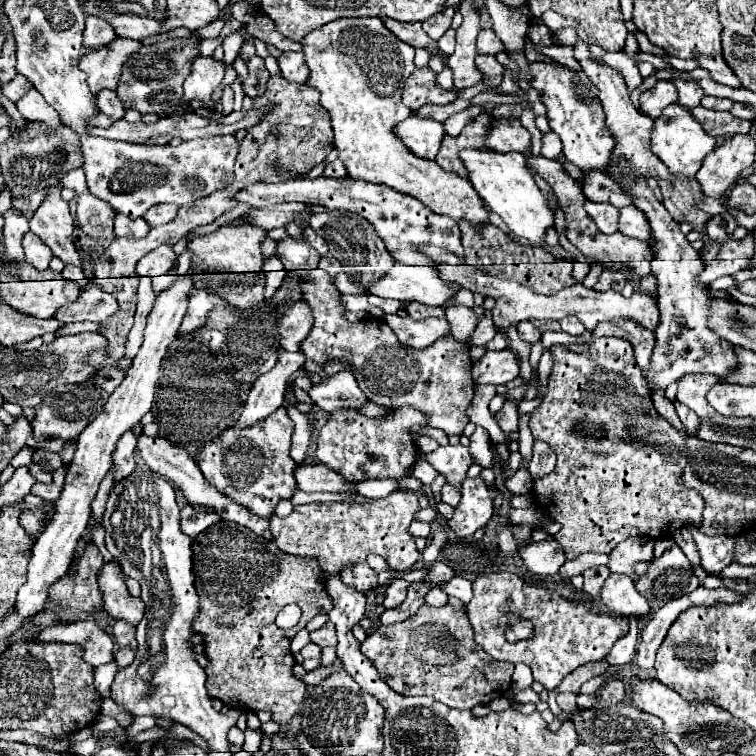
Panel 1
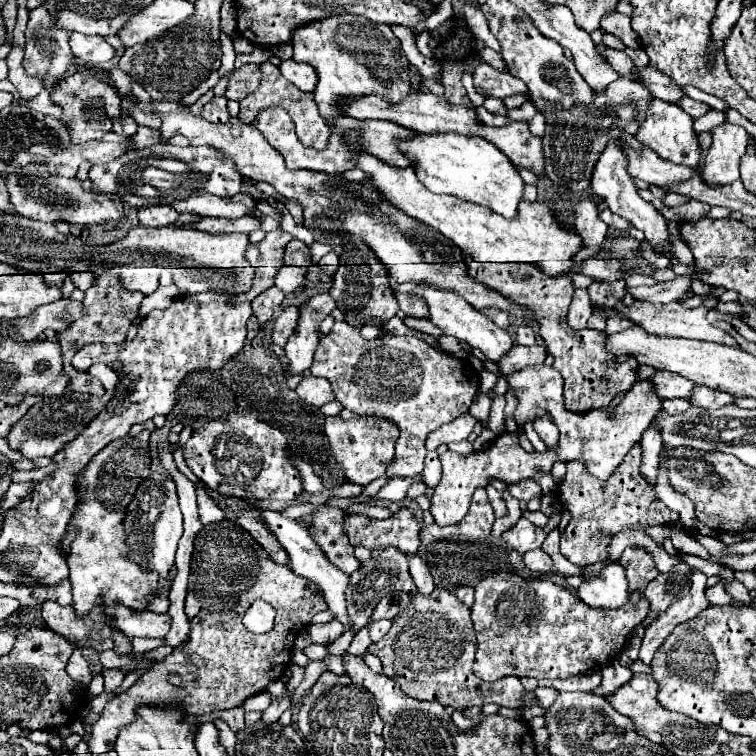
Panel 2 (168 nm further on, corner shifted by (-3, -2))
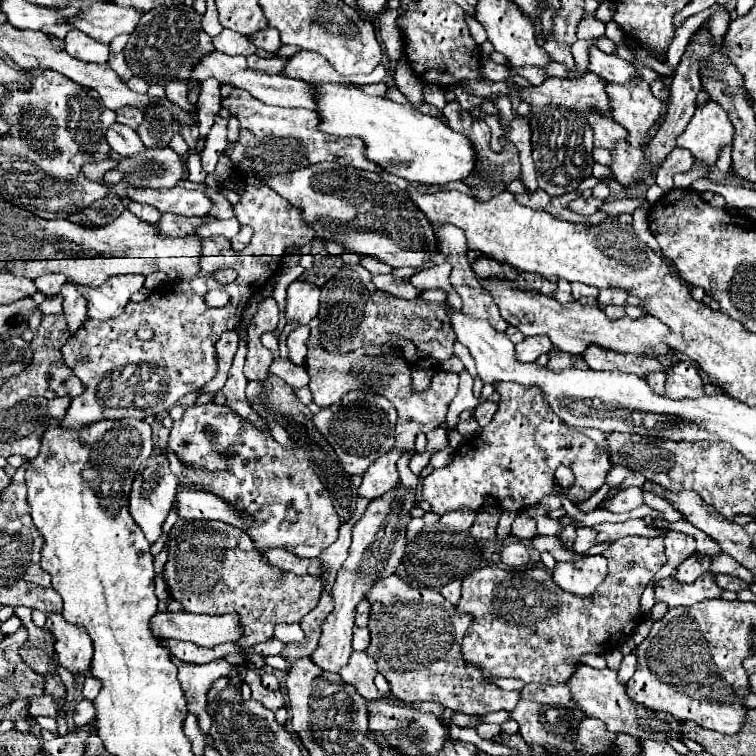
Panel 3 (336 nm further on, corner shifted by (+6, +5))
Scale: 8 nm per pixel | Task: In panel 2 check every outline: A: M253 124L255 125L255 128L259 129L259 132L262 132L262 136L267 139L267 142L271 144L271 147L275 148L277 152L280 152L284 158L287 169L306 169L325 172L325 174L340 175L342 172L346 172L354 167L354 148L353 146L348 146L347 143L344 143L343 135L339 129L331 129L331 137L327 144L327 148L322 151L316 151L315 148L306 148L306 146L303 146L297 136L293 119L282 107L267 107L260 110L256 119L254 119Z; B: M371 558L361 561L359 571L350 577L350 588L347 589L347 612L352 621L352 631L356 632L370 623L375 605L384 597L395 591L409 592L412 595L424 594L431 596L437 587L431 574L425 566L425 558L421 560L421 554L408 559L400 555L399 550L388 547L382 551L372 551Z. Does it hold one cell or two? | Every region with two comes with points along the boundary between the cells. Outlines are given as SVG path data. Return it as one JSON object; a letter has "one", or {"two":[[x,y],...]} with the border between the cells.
{"A":"one","B":{"two":[[409,559],[407,569],[420,592]]}}

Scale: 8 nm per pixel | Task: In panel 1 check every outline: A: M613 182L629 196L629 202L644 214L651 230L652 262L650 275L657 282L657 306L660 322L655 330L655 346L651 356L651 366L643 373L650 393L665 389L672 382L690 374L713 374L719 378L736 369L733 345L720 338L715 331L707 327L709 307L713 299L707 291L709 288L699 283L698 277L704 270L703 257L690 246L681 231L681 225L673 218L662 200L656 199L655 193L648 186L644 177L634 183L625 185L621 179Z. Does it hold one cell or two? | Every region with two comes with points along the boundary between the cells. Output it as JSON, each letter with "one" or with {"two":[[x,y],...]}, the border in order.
{"A":"one"}

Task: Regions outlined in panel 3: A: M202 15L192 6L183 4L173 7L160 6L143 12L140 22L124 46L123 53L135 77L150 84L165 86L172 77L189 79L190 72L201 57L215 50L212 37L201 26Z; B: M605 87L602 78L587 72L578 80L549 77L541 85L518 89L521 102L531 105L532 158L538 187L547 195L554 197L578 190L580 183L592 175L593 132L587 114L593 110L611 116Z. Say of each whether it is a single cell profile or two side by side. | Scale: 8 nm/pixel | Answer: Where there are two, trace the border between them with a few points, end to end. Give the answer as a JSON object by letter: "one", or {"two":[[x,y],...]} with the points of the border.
{"A":"one","B":"one"}

